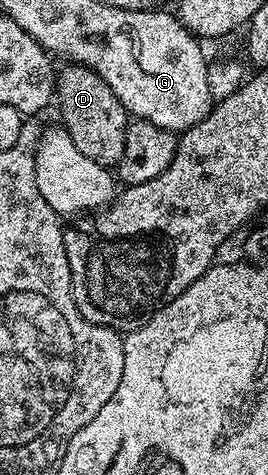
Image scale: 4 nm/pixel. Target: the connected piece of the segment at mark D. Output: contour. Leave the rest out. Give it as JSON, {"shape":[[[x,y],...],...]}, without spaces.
{"shape":[[[82,65],[67,66],[69,67],[57,75],[57,103],[59,99],[59,115],[63,118],[60,119],[61,125],[67,130],[69,137],[73,137],[73,145],[77,145],[81,153],[104,165],[118,164],[125,149],[128,111],[97,72]]]}

